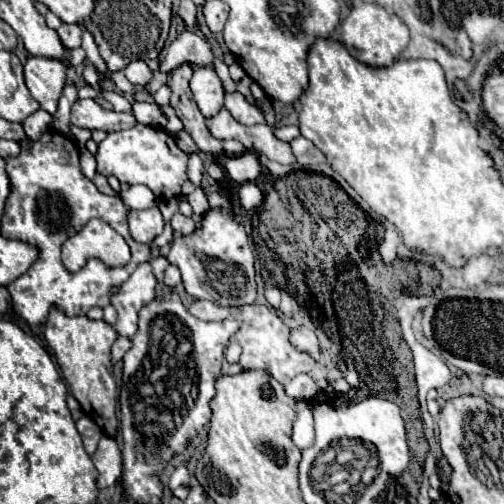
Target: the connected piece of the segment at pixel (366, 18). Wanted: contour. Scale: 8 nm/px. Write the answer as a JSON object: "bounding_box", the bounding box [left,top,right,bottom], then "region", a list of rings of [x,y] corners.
{"bounding_box":[341,3,409,67],"region":[[[359,3],[341,23],[341,41],[355,59],[373,67],[385,67],[391,61],[395,61],[401,55],[401,51],[407,47],[409,29],[397,15],[389,13],[387,9],[375,3]]]}

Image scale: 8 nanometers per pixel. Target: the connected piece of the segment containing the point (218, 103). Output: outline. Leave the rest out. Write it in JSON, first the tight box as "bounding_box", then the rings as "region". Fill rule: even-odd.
{"bounding_box":[191,67,223,117],"region":[[[195,67],[191,77],[191,91],[197,107],[205,117],[215,115],[223,107],[223,85],[213,67]]]}

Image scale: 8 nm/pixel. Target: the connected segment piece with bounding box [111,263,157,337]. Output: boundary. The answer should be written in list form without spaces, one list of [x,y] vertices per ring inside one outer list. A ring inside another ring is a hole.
[[[141,263],[133,275],[119,287],[119,293],[111,299],[117,321],[115,329],[121,337],[133,337],[137,331],[137,313],[145,303],[155,297],[157,279],[153,275],[151,263]]]

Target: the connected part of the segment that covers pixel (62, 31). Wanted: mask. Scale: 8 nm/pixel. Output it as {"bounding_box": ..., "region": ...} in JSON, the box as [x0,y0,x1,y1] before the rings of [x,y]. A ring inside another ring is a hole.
{"bounding_box":[57,23,81,49],"region":[[[61,23],[61,27],[57,29],[57,33],[59,33],[59,39],[61,39],[63,47],[75,49],[75,47],[81,45],[81,29],[79,29],[79,25]]]}

